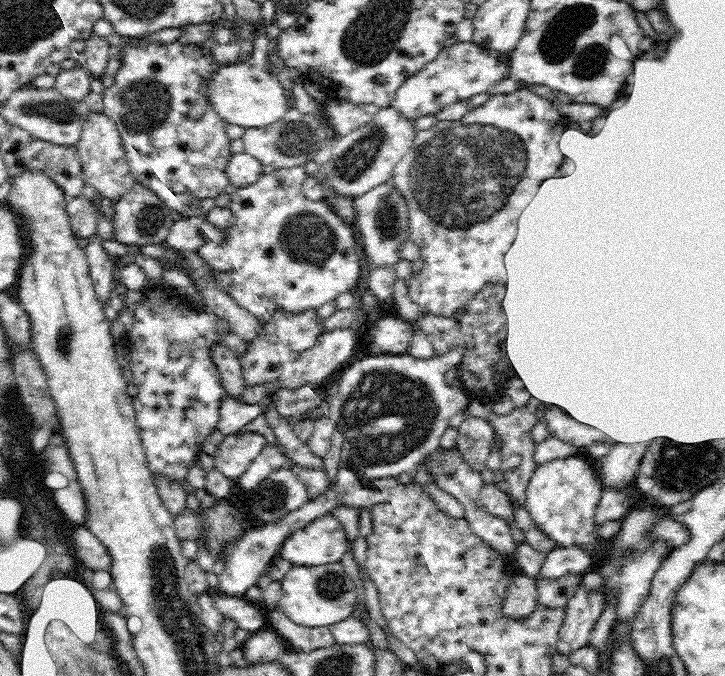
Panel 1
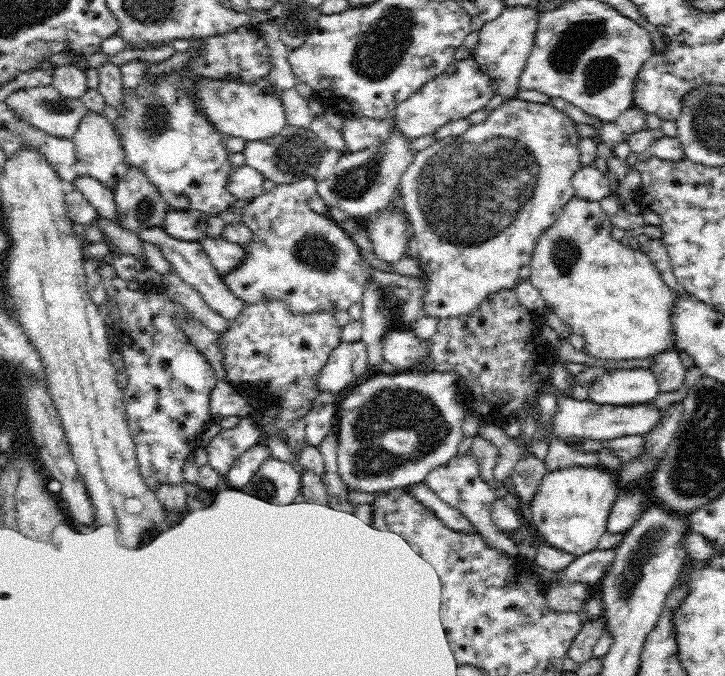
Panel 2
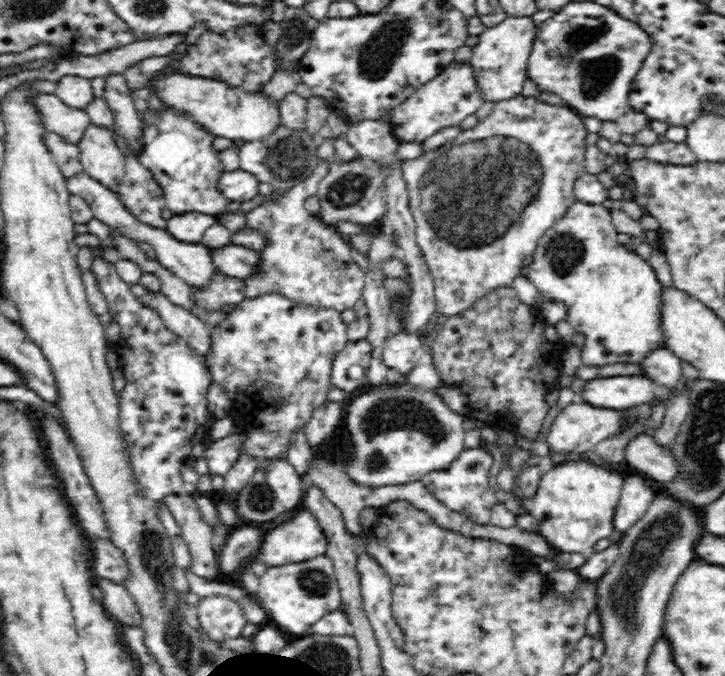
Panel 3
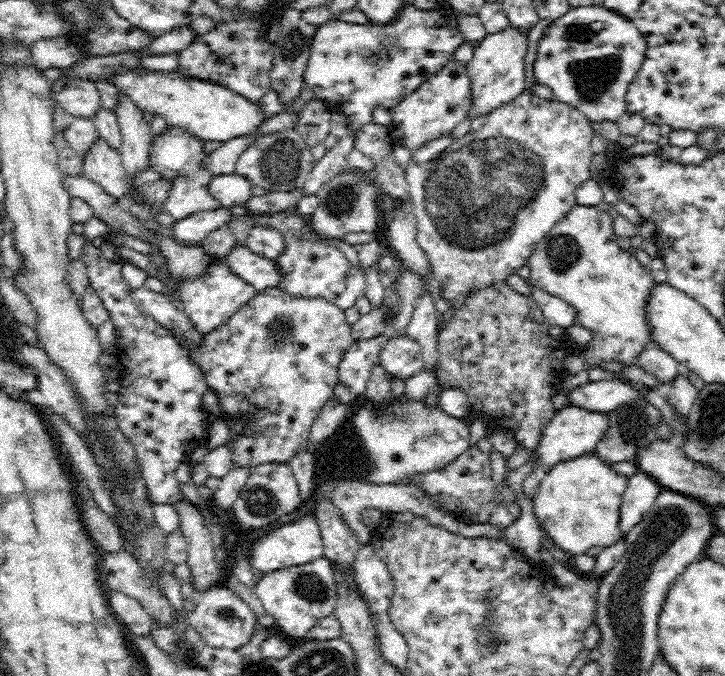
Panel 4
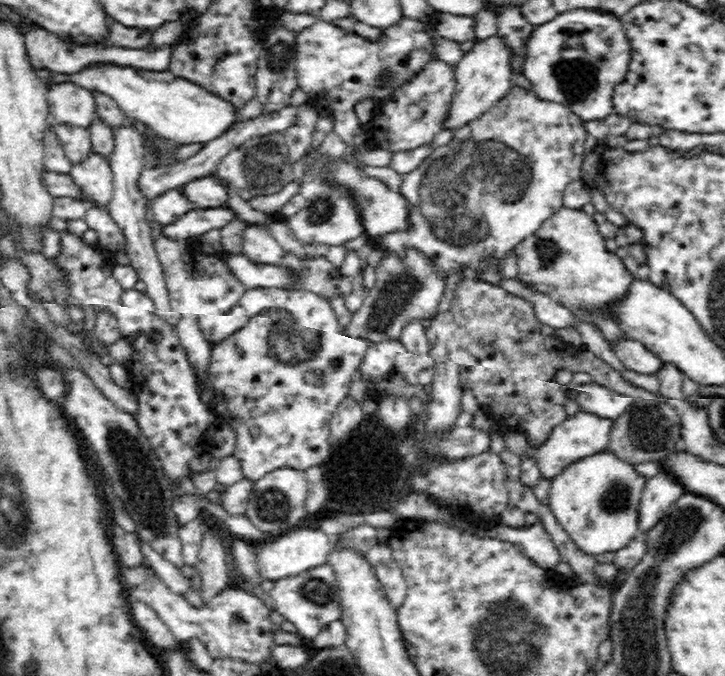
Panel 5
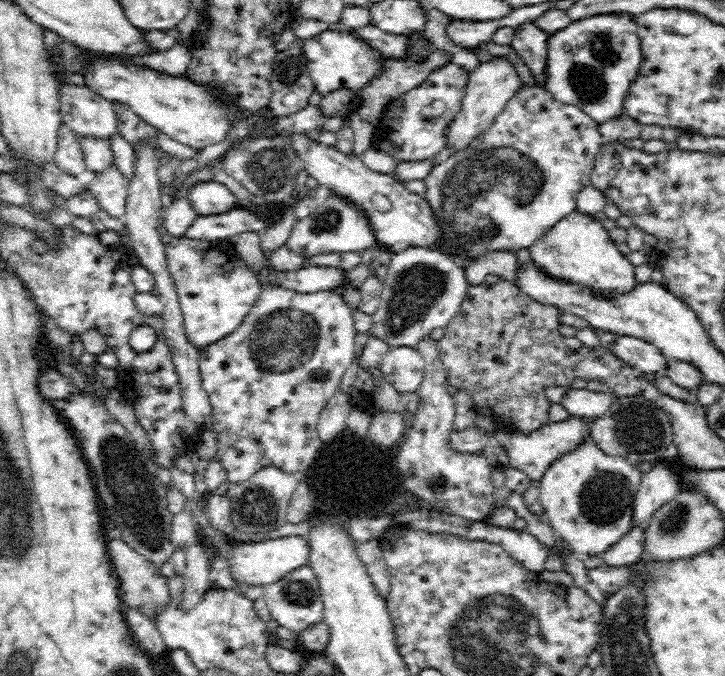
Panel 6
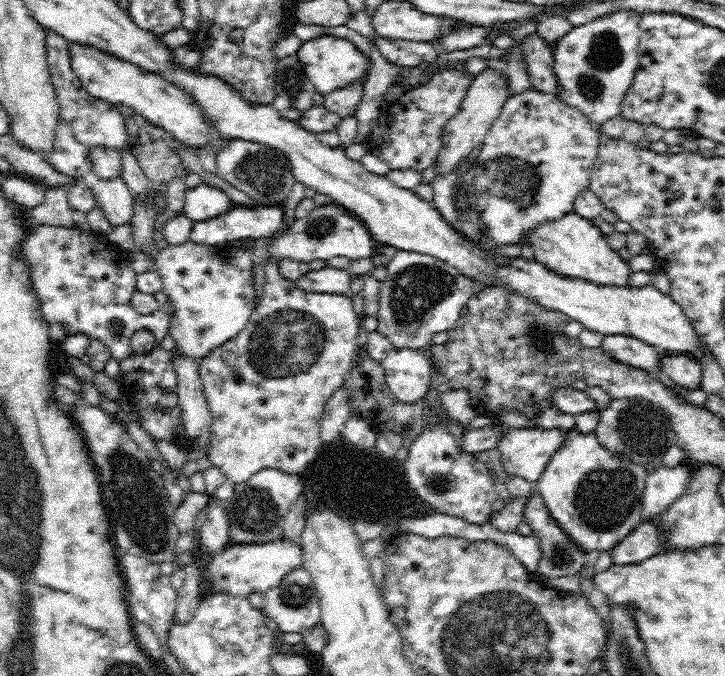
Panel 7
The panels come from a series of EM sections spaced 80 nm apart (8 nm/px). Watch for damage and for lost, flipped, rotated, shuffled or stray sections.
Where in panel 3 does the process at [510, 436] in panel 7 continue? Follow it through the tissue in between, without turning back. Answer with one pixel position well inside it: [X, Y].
[580, 427]

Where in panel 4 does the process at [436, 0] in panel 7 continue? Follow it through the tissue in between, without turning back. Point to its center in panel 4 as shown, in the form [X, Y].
[462, 0]

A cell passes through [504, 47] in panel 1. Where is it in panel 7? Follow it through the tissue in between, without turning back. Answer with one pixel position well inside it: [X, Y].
[486, 96]

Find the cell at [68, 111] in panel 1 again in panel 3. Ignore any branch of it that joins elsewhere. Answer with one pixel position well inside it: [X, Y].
[70, 123]

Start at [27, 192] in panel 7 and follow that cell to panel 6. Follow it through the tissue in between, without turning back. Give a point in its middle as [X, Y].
[8, 188]

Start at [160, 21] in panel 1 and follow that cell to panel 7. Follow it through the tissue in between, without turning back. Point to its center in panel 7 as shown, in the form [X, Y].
[159, 13]

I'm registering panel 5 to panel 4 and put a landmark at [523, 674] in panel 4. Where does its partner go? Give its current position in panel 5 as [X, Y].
[536, 675]

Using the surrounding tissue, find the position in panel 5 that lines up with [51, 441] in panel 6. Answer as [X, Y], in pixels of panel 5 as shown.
[64, 442]

